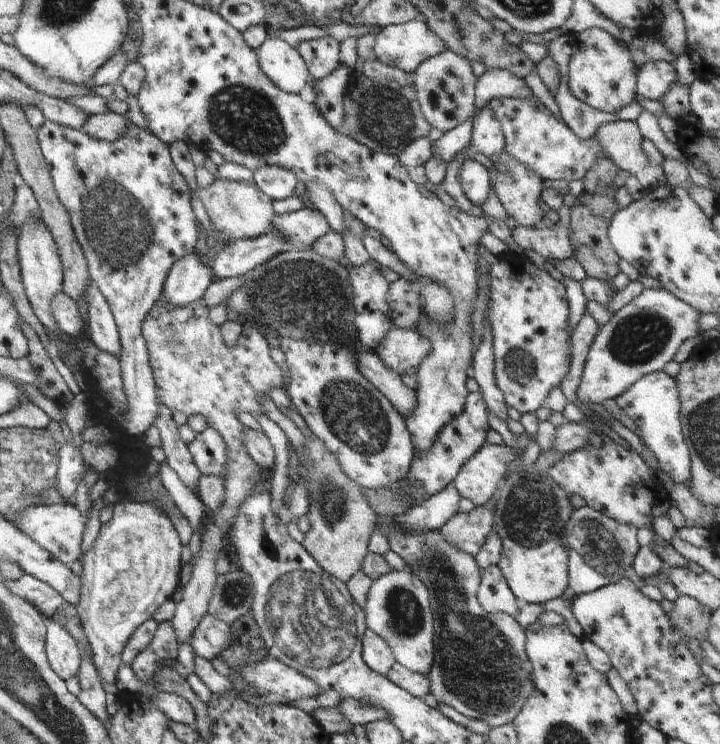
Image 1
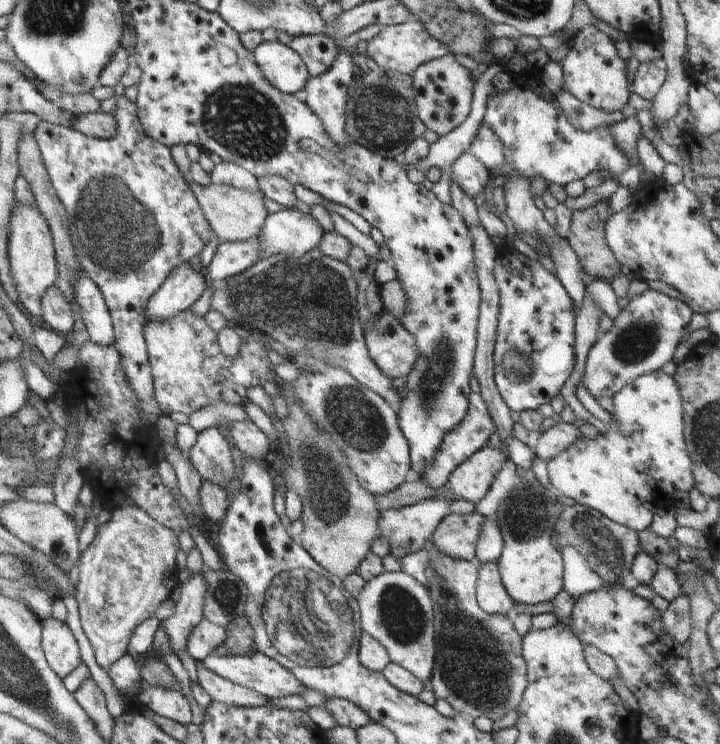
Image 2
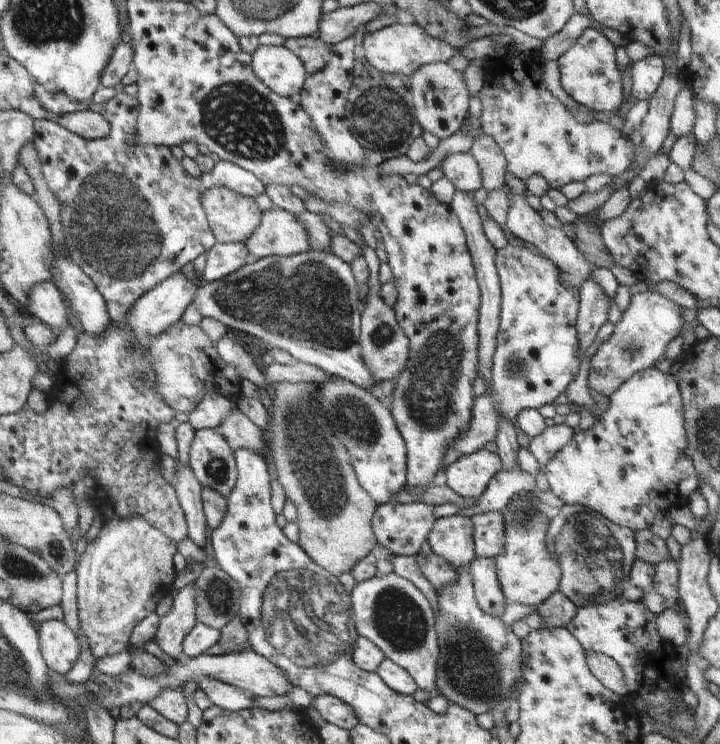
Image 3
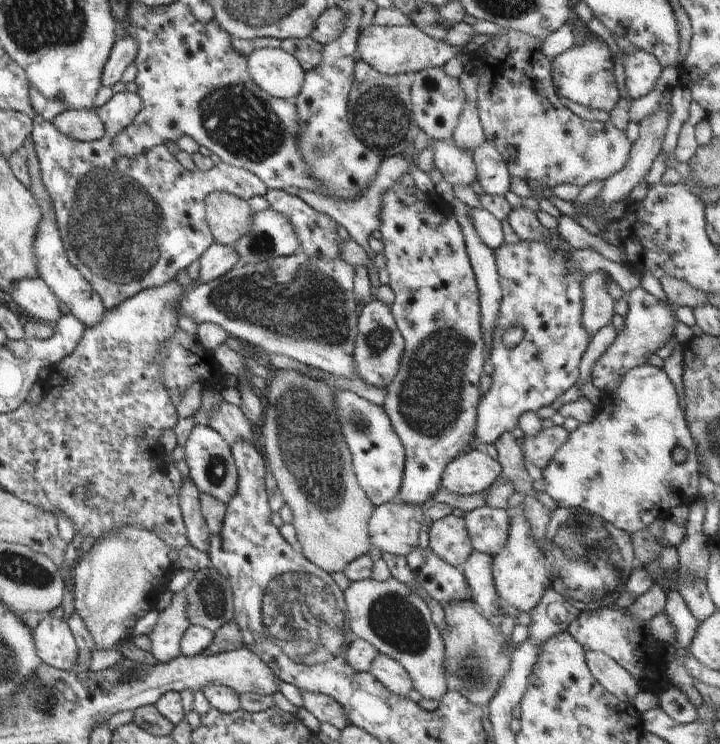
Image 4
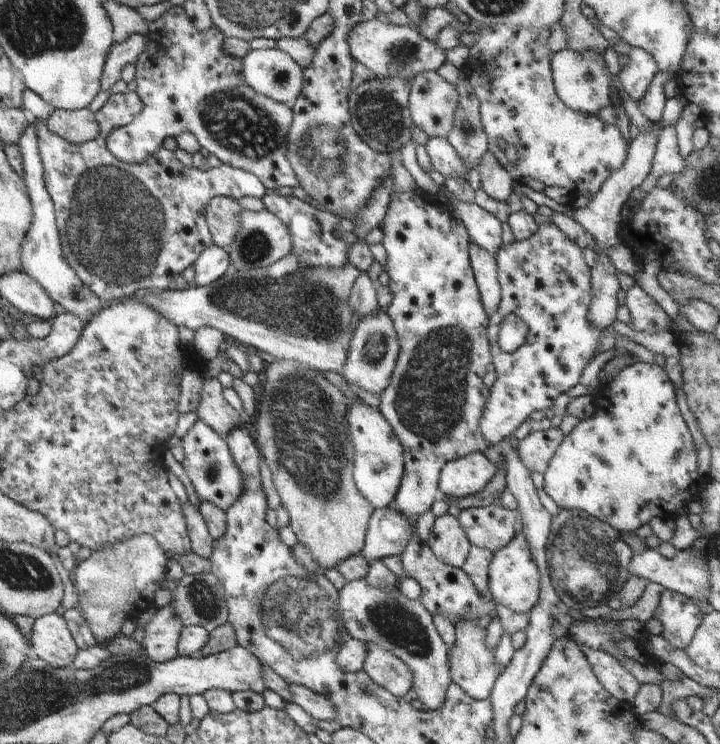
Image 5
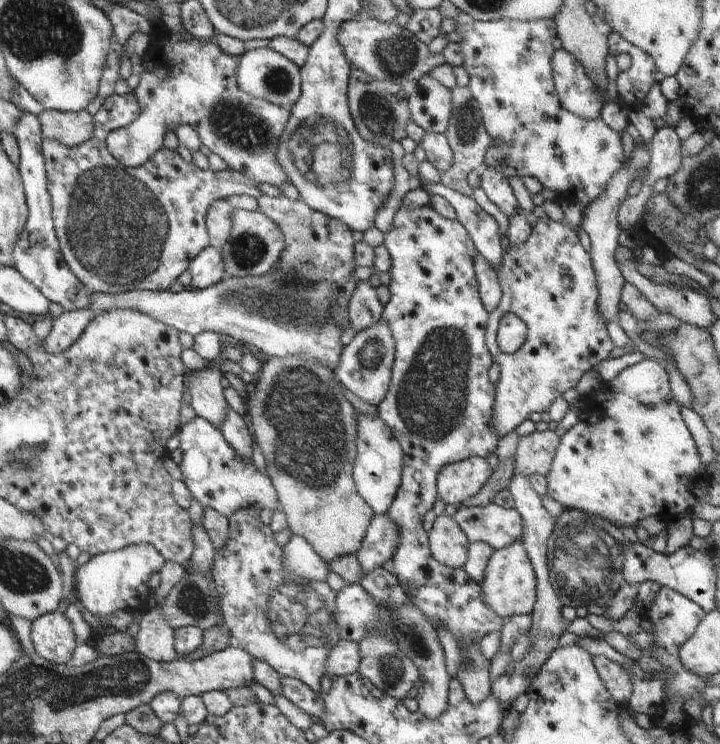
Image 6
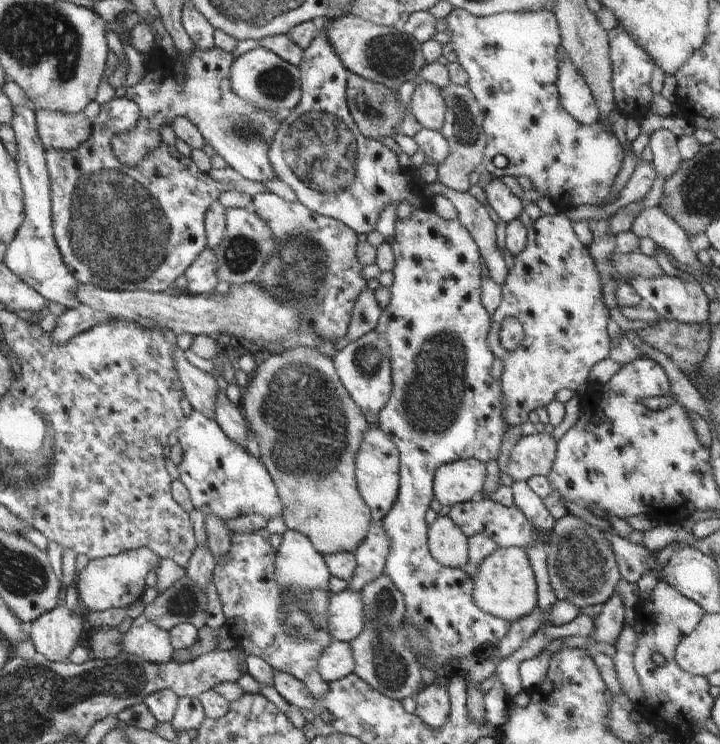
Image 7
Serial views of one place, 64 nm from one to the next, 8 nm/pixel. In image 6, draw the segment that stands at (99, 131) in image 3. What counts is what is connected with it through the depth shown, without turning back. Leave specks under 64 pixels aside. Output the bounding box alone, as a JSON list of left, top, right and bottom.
[38,109,94,147]

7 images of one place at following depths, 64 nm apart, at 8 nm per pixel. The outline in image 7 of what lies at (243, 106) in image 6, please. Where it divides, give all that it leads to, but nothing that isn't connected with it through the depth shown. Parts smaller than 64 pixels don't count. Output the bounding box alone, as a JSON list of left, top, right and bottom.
[111,45,281,182]

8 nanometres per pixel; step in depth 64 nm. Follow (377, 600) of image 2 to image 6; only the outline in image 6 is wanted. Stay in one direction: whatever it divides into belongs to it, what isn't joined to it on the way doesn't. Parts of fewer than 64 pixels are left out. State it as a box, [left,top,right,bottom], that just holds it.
[333,583,451,719]

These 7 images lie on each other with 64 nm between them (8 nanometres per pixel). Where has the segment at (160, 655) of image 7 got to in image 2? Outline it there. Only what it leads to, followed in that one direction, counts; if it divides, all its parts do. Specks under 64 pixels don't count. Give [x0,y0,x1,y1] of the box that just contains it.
[161,566,208,653]

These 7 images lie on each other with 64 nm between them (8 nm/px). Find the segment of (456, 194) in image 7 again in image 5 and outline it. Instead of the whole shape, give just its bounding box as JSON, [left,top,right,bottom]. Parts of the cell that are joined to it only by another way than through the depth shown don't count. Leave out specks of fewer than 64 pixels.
[448,194,502,258]

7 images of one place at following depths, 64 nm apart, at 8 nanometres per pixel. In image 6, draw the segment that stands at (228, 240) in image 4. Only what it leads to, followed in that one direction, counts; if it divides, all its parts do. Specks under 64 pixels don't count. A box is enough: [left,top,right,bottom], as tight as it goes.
[205,199,233,251]

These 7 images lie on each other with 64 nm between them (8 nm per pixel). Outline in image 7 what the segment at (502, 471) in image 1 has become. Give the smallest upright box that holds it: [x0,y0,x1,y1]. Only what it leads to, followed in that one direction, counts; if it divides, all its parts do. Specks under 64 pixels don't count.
[433,458,487,507]

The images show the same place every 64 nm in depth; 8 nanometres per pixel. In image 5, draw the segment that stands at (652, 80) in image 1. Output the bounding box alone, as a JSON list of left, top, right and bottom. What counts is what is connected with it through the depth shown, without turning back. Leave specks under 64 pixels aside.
[610,42,659,101]

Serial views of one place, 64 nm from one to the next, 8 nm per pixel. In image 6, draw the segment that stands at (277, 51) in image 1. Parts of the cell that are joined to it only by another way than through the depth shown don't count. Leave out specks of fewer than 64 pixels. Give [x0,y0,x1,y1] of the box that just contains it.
[236,48,301,110]

